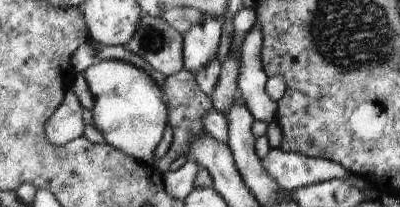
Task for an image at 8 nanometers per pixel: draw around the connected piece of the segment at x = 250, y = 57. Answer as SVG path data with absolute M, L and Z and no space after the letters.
M252 28L244 37L237 88L254 120L269 123L276 120L278 103L265 93L268 76L261 67L262 44L263 35L259 28Z

